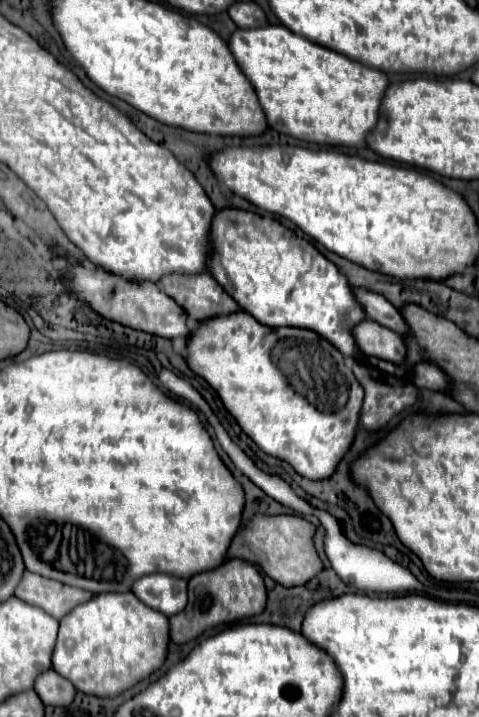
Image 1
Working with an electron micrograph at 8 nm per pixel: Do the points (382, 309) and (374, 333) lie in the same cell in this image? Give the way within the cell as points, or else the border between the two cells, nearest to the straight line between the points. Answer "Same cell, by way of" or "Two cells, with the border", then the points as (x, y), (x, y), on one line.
Two cells, with the border (368, 318), (393, 330), (405, 339)

